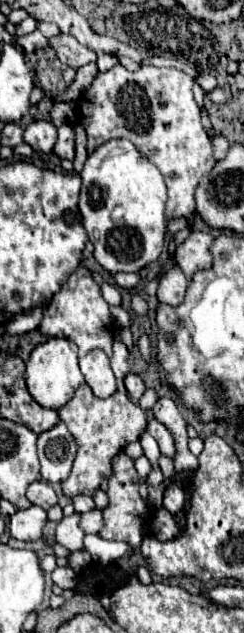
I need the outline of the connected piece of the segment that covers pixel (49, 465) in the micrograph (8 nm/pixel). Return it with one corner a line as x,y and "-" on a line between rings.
64,421
56,427
38,435
38,457
40,457
40,475
48,483
60,483
68,477
72,463
76,459
78,445
70,435

